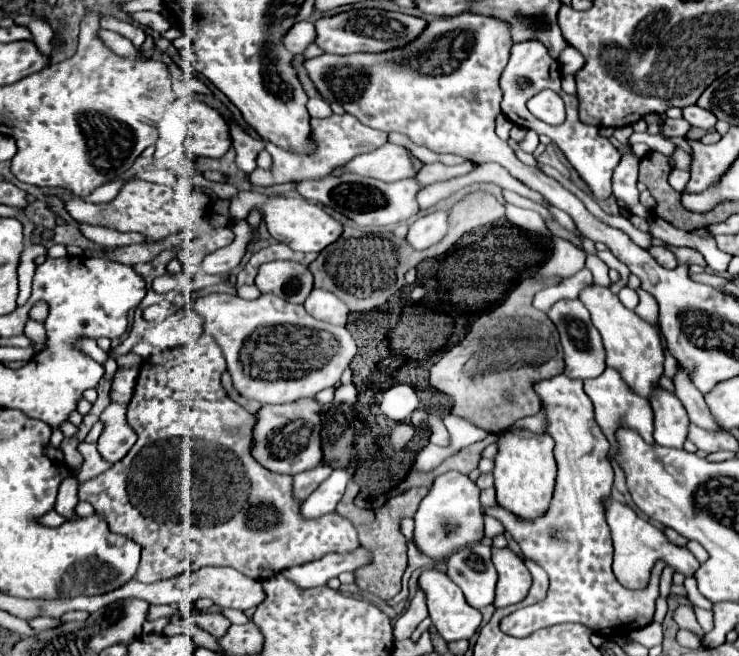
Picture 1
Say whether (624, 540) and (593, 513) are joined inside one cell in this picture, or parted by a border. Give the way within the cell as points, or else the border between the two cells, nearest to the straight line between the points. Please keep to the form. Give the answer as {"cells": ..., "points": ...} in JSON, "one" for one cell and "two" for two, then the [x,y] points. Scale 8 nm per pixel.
{"cells":"two","points":[[612,496],[604,498],[603,505],[606,520],[612,533],[612,542],[614,543],[612,570],[618,579]]}

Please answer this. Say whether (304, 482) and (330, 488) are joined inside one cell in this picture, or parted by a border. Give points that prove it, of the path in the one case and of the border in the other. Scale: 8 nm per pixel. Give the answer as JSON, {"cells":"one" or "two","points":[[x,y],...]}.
{"cells":"two","points":[[302,502],[325,479],[331,476],[334,469]]}

